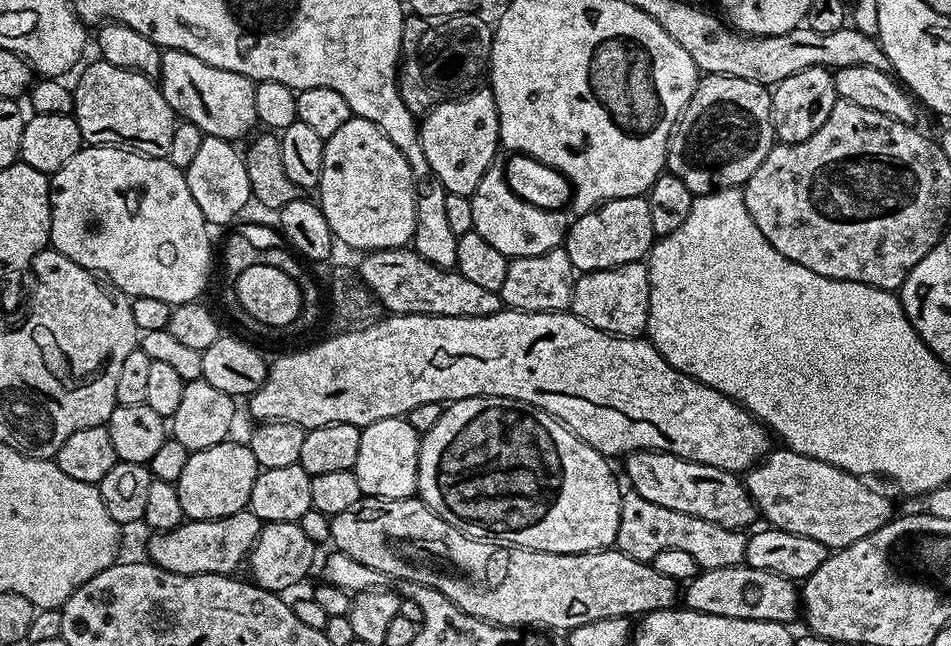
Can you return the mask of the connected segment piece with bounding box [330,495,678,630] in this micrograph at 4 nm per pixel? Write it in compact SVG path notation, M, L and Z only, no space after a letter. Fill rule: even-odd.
M361 495L358 502L354 502L354 506L342 510L342 514L331 517L332 524L332 548L337 552L348 555L356 562L360 562L364 566L368 566L374 571L378 571L385 578L391 578L393 581L409 580L410 582L420 582L422 586L433 587L434 590L440 591L450 600L454 602L454 606L458 606L466 614L470 614L479 620L485 620L488 624L501 624L503 628L518 628L521 626L529 626L533 624L533 629L540 630L545 624L545 629L556 630L552 628L564 628L563 630L571 630L578 626L586 626L586 622L598 622L598 618L618 618L626 616L629 618L643 618L650 612L660 612L663 608L673 607L678 600L678 581L674 578L666 578L666 574L658 574L658 570L652 568L651 563L643 560L635 560L626 554L615 550L605 550L603 552L575 552L574 554L558 554L557 552L535 552L529 548L517 548L491 540L475 540L466 534L462 534L454 526L450 526L438 514L434 514L434 510L430 510L424 505L423 500L413 498L411 500L387 500L386 498L374 498L373 496Z

